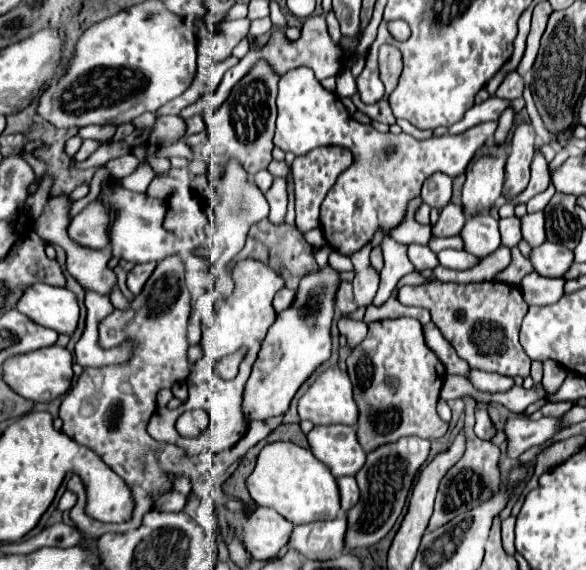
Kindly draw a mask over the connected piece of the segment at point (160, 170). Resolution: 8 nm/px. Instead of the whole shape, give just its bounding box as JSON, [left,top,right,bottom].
[146,156,171,174]

